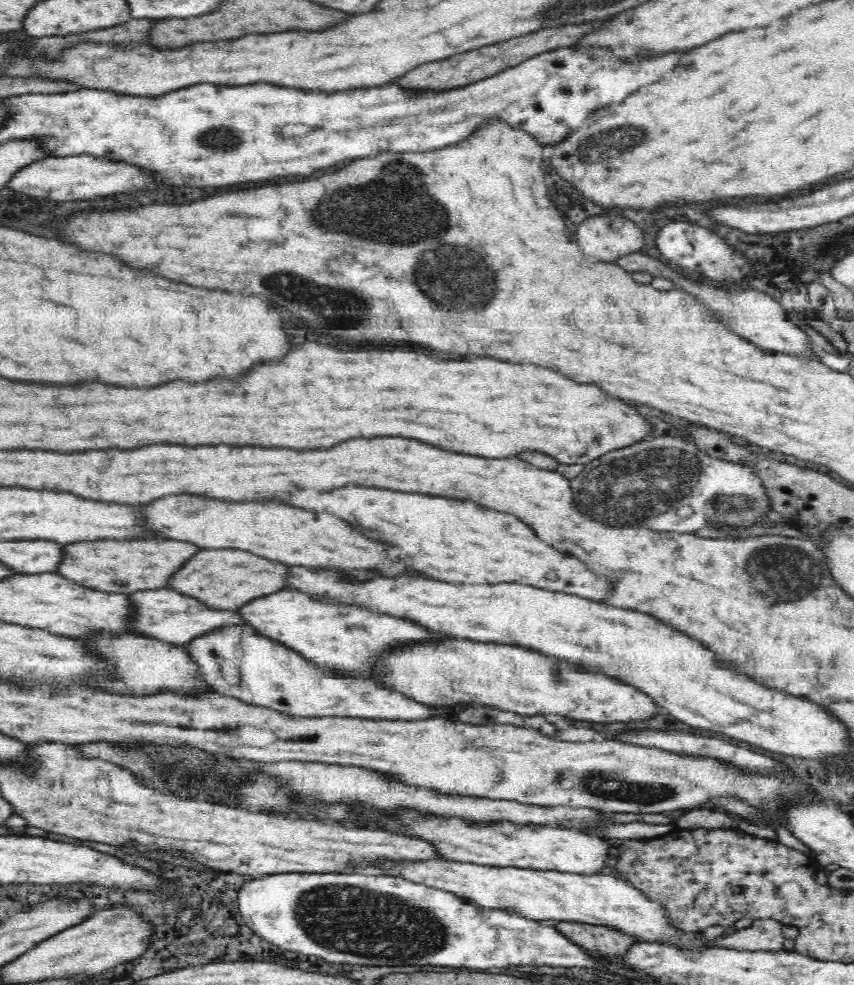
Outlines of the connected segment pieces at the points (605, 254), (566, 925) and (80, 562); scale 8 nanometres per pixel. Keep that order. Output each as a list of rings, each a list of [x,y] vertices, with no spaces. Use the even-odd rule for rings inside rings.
[[[590,218],[579,224],[578,246],[584,259],[589,264],[597,262],[605,262],[606,264],[615,264],[620,258],[627,257],[629,254],[643,252],[644,236],[642,232],[628,220],[622,218]]]
[[[561,920],[554,922],[553,927],[579,946],[609,959],[618,958],[637,943],[635,936],[610,925]]]
[[[82,542],[62,546],[62,560],[56,572],[64,578],[72,578],[80,586],[88,586],[102,592],[130,594],[136,590],[154,590],[164,586],[168,574],[176,572],[178,566],[196,552],[196,546],[186,542]]]

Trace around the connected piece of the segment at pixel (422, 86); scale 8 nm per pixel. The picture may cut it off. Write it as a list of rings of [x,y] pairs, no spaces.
[[[596,22],[594,25],[583,26],[564,26],[562,29],[544,29],[539,33],[529,33],[511,41],[501,41],[495,45],[487,45],[474,50],[474,52],[468,52],[468,54],[462,53],[458,54],[458,56],[452,56],[452,58],[444,60],[444,62],[432,62],[432,64],[418,66],[416,70],[410,70],[408,74],[404,74],[400,78],[394,78],[390,84],[400,88],[406,94],[412,92],[414,98],[419,98],[424,94],[444,94],[452,90],[463,89],[466,86],[475,85],[476,82],[499,74],[501,71],[514,68],[533,56],[552,50],[569,48],[577,41],[580,34],[595,29],[600,23]]]

